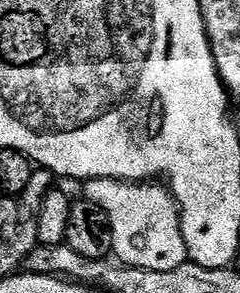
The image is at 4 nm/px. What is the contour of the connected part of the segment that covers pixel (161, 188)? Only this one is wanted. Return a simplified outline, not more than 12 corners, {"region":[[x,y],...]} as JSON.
{"region":[[90,178],[118,263],[171,272],[188,259],[164,185]]}

